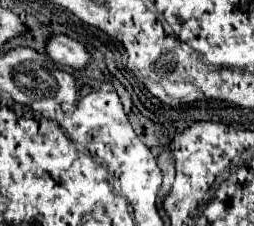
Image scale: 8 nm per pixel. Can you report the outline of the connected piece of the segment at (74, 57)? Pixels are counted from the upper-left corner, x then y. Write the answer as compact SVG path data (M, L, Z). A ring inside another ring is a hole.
M65 34L49 36L45 50L55 60L57 66L71 66L75 70L85 68L91 60L91 54L87 54L87 50L79 42Z

